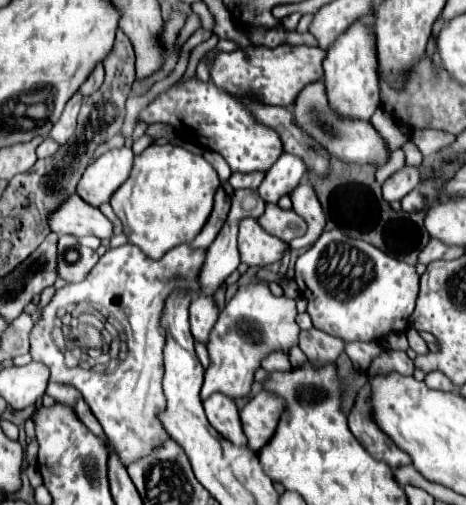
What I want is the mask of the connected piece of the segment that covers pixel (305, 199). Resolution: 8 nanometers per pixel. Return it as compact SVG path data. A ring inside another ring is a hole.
M300 183L292 193L290 193L290 199L294 203L294 211L306 221L308 229L302 237L296 237L290 241L290 247L292 249L300 249L300 247L308 247L312 245L324 231L324 211L316 199L316 193L312 189L310 183Z

